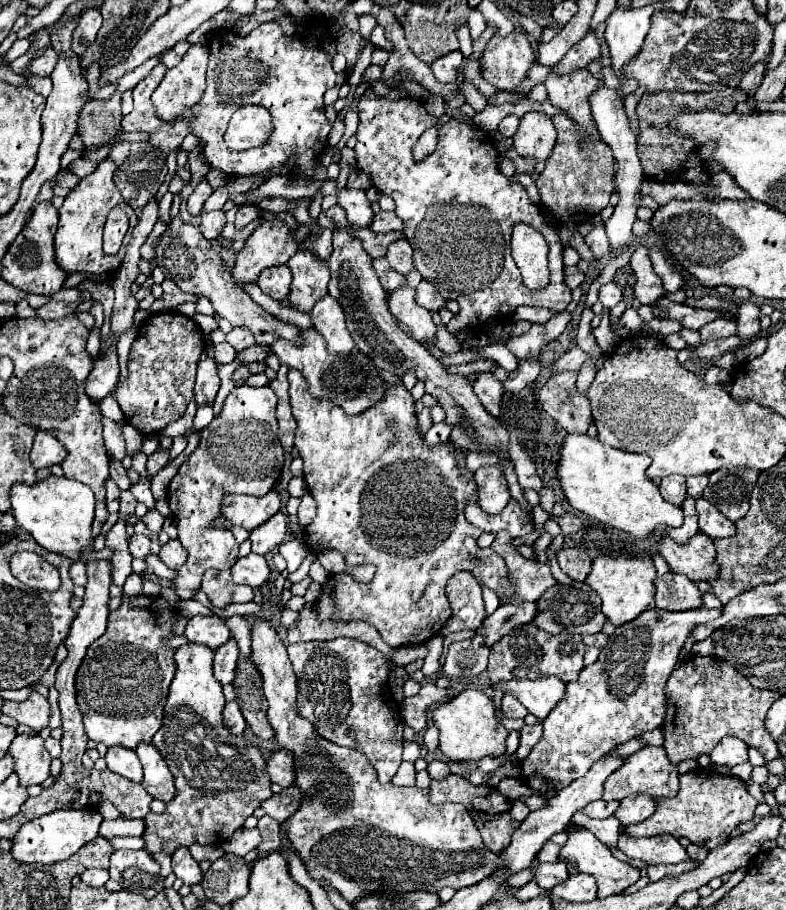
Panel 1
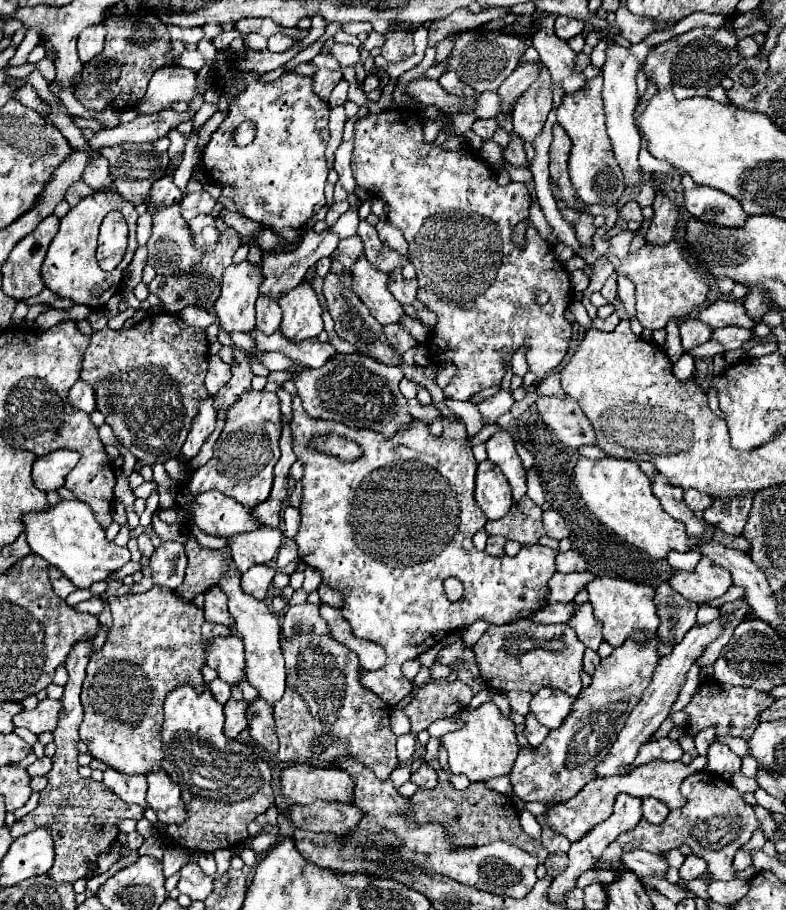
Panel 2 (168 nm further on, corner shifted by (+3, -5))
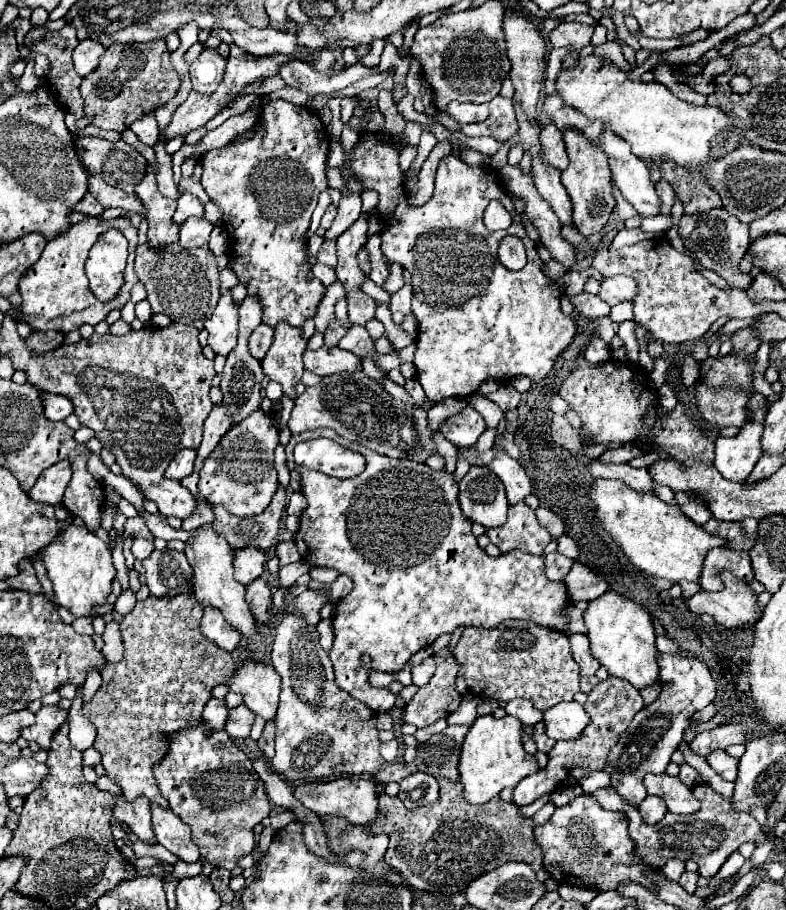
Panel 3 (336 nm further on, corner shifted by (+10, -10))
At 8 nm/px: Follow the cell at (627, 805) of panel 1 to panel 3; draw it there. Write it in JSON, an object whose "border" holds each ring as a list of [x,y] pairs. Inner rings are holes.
{"border":[[[646,796],[640,804],[638,804],[638,812],[642,814],[644,822],[648,824],[656,824],[664,818],[666,814],[666,802],[660,796]]]}

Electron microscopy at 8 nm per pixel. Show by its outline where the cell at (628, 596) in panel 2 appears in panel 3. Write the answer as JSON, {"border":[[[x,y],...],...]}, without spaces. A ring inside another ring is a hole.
{"border":[[[610,590],[604,596],[590,602],[590,606],[584,614],[584,622],[588,626],[592,654],[604,668],[608,668],[610,676],[628,680],[638,690],[642,690],[646,686],[656,686],[656,684],[662,686],[664,684],[660,678],[658,662],[656,662],[654,626],[650,622],[650,614],[644,610],[644,606]]]}

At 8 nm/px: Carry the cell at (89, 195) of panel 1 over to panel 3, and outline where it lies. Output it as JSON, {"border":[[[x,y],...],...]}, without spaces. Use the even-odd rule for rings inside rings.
{"border":[[[88,216],[80,224],[74,224],[64,236],[50,240],[46,244],[40,260],[34,266],[30,266],[28,272],[20,278],[18,290],[22,296],[22,304],[20,304],[22,322],[30,324],[32,330],[38,330],[38,332],[56,330],[56,332],[68,334],[72,330],[78,330],[82,324],[96,326],[98,322],[102,322],[108,316],[108,312],[122,310],[124,304],[130,300],[130,292],[132,292],[134,284],[138,282],[138,278],[134,274],[134,250],[136,250],[136,246],[138,246],[138,230],[130,224],[128,218],[114,218],[108,222],[102,222],[98,218]],[[110,228],[116,228],[126,236],[130,254],[128,254],[128,268],[126,268],[126,284],[124,284],[120,296],[112,304],[100,304],[100,300],[96,300],[96,296],[92,296],[92,290],[88,286],[84,262],[88,258],[90,248],[96,244],[98,236]]]}

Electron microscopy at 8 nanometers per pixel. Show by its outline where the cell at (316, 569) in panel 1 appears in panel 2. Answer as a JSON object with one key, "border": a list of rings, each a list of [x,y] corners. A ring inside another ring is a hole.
{"border":[[[321,583],[321,585],[319,585],[317,593],[319,593],[322,603],[329,603],[329,605],[333,605],[333,607],[339,609],[343,606],[343,599],[339,599],[339,593],[337,593],[335,589],[325,585],[325,583]]]}

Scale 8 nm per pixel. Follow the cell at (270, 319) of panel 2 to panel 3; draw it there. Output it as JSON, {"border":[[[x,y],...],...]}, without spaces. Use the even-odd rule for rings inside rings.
{"border":[[[260,324],[252,336],[250,336],[250,342],[248,342],[248,350],[250,354],[256,358],[256,360],[264,360],[270,344],[272,344],[272,336],[274,336],[274,330],[272,328],[266,328],[266,324]]]}

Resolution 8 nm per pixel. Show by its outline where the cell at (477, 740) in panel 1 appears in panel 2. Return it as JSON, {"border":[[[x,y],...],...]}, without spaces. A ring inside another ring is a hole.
{"border":[[[483,703],[477,709],[465,709],[461,719],[461,729],[441,737],[441,745],[447,749],[449,755],[449,769],[453,773],[467,775],[471,781],[485,781],[491,777],[509,775],[519,751],[515,739],[515,723],[503,717],[493,703]]]}

